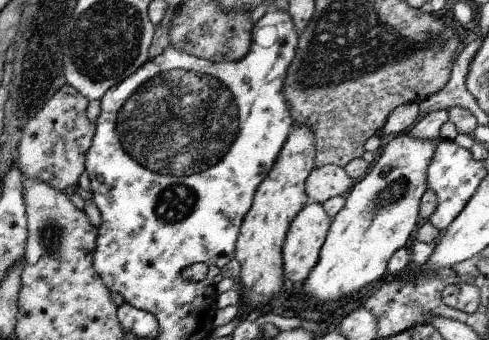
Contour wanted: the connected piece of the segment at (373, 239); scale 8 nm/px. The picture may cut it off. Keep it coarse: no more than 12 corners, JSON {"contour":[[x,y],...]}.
{"contour":[[404,132],[346,193],[299,285],[384,278],[416,230],[437,140]]}

